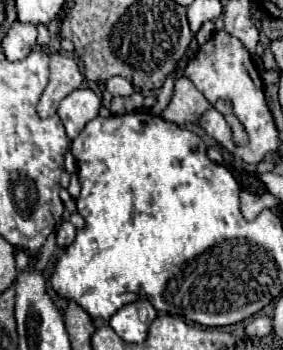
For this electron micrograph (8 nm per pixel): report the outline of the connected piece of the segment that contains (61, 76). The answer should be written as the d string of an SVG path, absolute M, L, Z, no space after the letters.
M61 53L51 55L49 59L49 83L37 103L37 113L41 117L49 117L57 111L59 103L75 89L81 87L85 77L81 75L77 63Z

